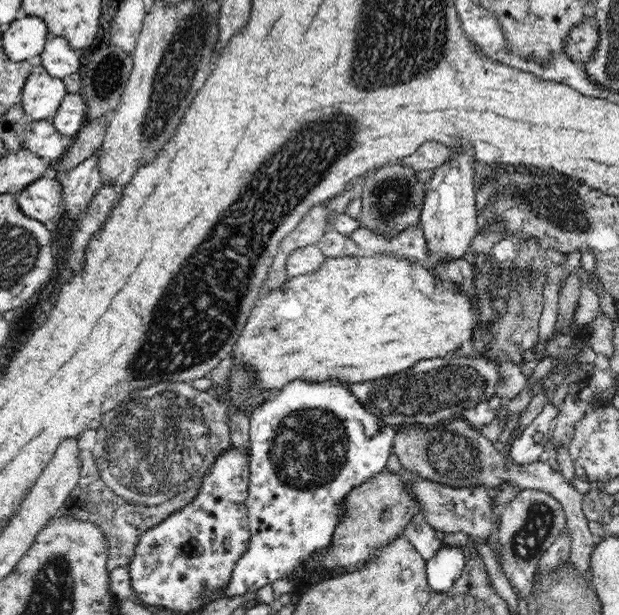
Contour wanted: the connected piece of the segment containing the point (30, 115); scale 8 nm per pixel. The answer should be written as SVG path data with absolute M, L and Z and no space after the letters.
M35 66L25 82L20 107L29 120L52 121L67 94L61 79L49 76L43 66Z

